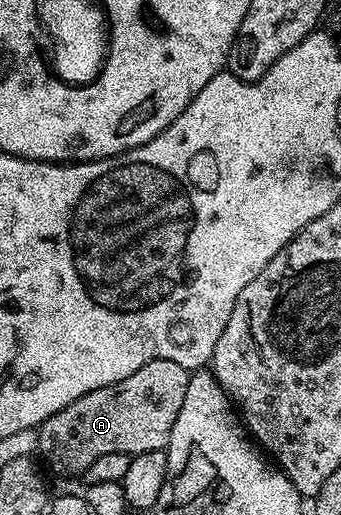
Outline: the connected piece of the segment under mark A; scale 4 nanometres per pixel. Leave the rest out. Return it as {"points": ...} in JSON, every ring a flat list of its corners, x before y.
{"points":[[155,359,151,363,143,363,135,375,127,375,127,379,119,379,119,383,111,383,107,387,99,387,63,407,63,411,55,411,51,419,44,421,37,429,37,453,40,460,57,473,66,473,73,477,83,475,95,459,112,453,130,455,164,450,171,439,171,427,175,427,175,418,179,416,179,407,183,407,183,399,187,396,187,383,190,370,179,367,171,359]]}

